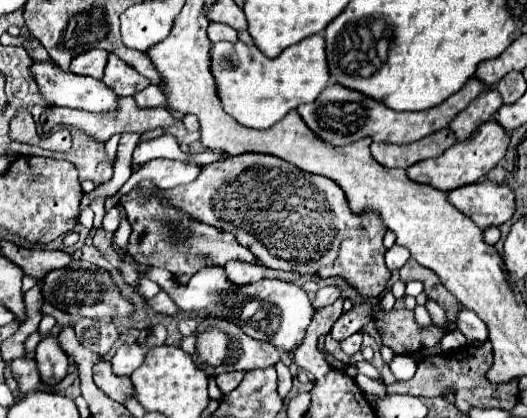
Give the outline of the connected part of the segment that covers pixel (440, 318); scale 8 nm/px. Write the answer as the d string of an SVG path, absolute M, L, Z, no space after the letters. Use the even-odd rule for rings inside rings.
M429 299L426 304L425 304L426 309L428 310L433 323L436 326L448 326L448 328L446 328L445 333L448 332L448 330L450 330L450 326L446 320L446 314L444 309L435 301Z

